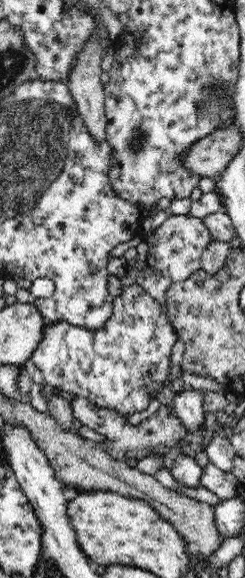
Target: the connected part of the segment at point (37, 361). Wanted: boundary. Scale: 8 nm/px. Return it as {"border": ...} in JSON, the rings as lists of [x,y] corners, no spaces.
{"border":[[[127,282],[123,294],[113,299],[113,315],[100,331],[87,331],[64,322],[46,323],[43,337],[31,352],[28,365],[40,369],[48,385],[67,393],[90,399],[102,408],[117,409],[121,416],[147,409],[156,392],[167,379],[172,347],[177,338],[166,316],[165,306],[157,301],[141,284]]]}

